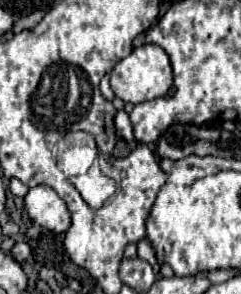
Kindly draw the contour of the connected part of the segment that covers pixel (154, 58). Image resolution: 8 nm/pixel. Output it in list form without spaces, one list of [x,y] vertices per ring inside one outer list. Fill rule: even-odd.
[[[145,44],[135,48],[127,58],[119,60],[111,72],[111,88],[115,96],[131,104],[141,104],[141,102],[165,96],[171,84],[173,84],[173,74],[171,74],[169,56],[161,46],[155,46],[155,44]]]

